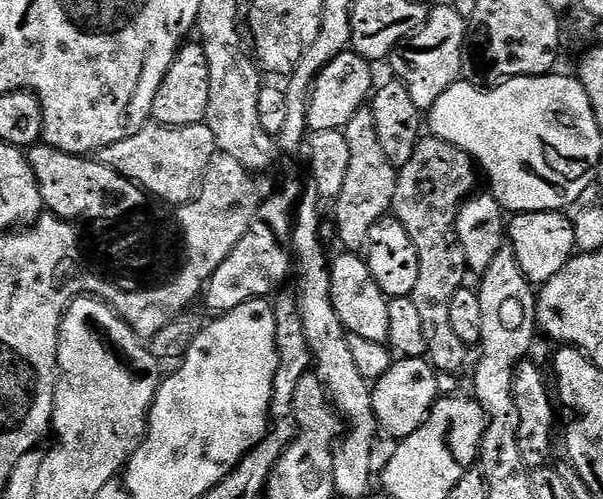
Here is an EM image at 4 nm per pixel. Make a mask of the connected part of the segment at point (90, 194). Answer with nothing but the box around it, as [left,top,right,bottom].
[29,146,121,222]

